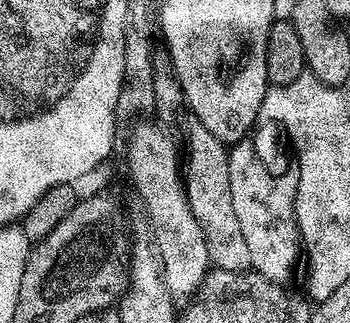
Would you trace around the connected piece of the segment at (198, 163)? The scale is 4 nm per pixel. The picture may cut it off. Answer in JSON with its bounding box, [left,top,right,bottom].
[181,114,251,272]

